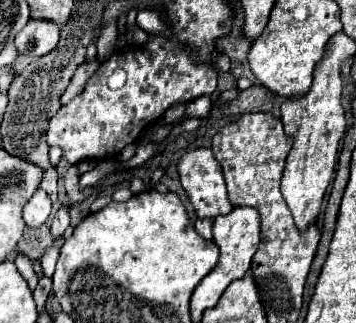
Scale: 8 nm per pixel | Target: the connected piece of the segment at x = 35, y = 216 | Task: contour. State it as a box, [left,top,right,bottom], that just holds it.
[23,189,51,227]

